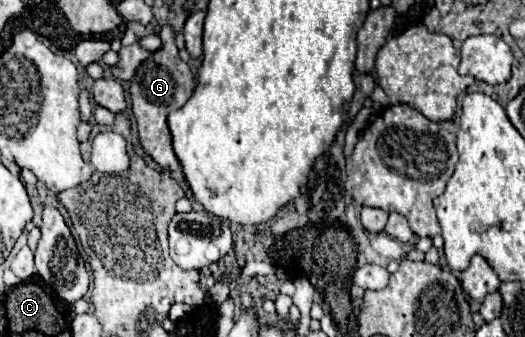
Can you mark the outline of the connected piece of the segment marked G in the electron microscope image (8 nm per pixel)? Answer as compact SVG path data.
M162 26L160 38L164 42L164 48L160 52L154 52L152 54L154 58L146 60L138 68L138 72L130 84L130 98L132 98L132 112L138 122L138 134L140 134L142 148L164 170L174 172L174 170L180 170L180 160L176 158L174 148L172 148L172 134L168 130L168 114L172 110L182 108L188 102L188 98L194 94L196 80L188 68L188 64L182 62L178 56L178 48L174 44L174 32L170 26Z

